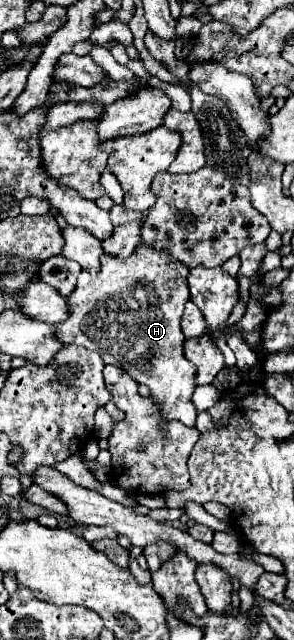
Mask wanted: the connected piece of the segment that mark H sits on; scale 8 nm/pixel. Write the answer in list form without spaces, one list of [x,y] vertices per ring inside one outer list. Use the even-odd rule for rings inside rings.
[[[138,245],[136,251],[126,261],[104,255],[102,271],[98,277],[92,279],[86,271],[78,275],[74,291],[66,297],[66,303],[70,307],[70,317],[66,321],[60,321],[60,325],[56,325],[54,329],[58,329],[58,339],[62,343],[74,343],[86,349],[94,349],[102,355],[104,363],[122,367],[136,383],[146,385],[150,389],[152,401],[160,409],[160,419],[164,423],[182,421],[186,427],[194,427],[198,417],[198,411],[192,403],[192,393],[196,387],[194,385],[196,367],[182,353],[182,343],[186,337],[180,329],[184,303],[190,299],[186,277],[188,277],[186,265],[146,245]]]

